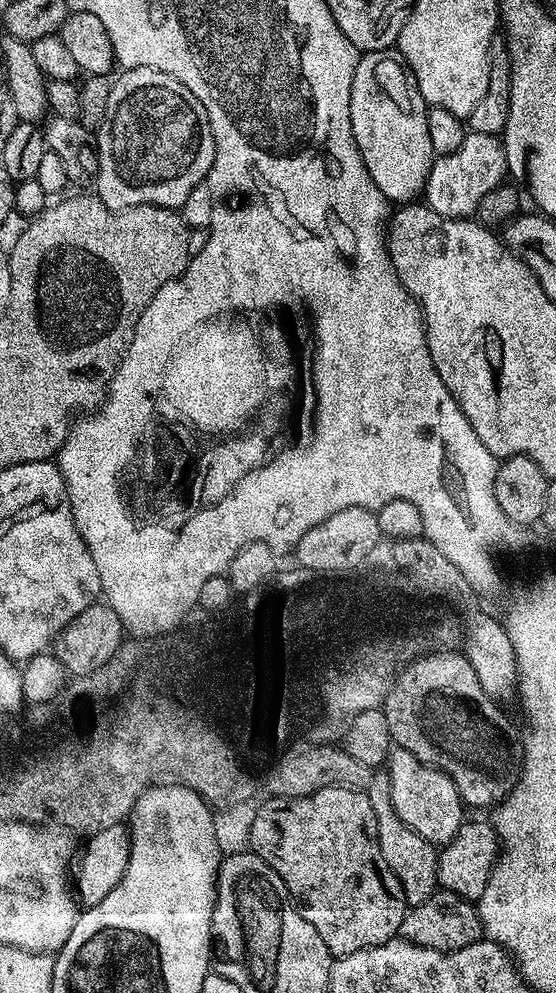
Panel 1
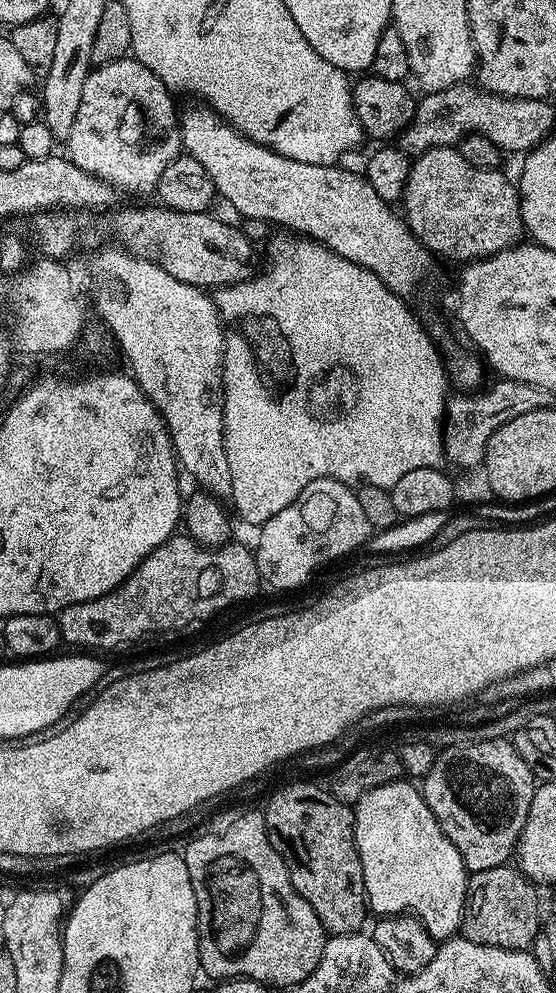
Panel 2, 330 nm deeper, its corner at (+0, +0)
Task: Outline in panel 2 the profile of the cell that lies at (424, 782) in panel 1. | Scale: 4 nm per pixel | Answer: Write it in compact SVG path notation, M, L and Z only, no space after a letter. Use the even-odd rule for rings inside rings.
M398 779L393 784L378 786L354 806L356 849L362 862L364 893L368 896L369 909L377 917L411 914L424 923L424 929L433 940L443 942L453 939L461 931L470 873L464 867L462 854L458 854L454 842L450 842L440 829L440 822L430 806L426 806L421 789L404 783L403 779Z

